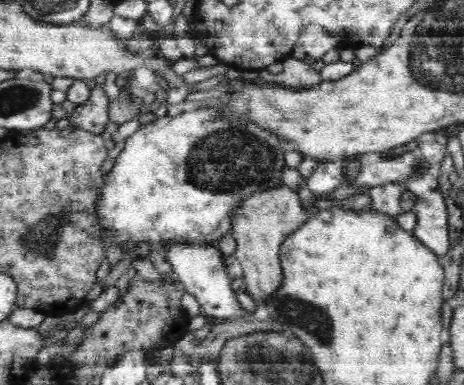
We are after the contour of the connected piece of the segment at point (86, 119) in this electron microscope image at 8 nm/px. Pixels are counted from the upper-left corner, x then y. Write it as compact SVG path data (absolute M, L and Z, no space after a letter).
M96 85L89 99L83 105L77 104L77 108L68 113L70 125L83 131L94 132L95 135L101 135L109 123L109 103L110 100L105 94L103 85Z

